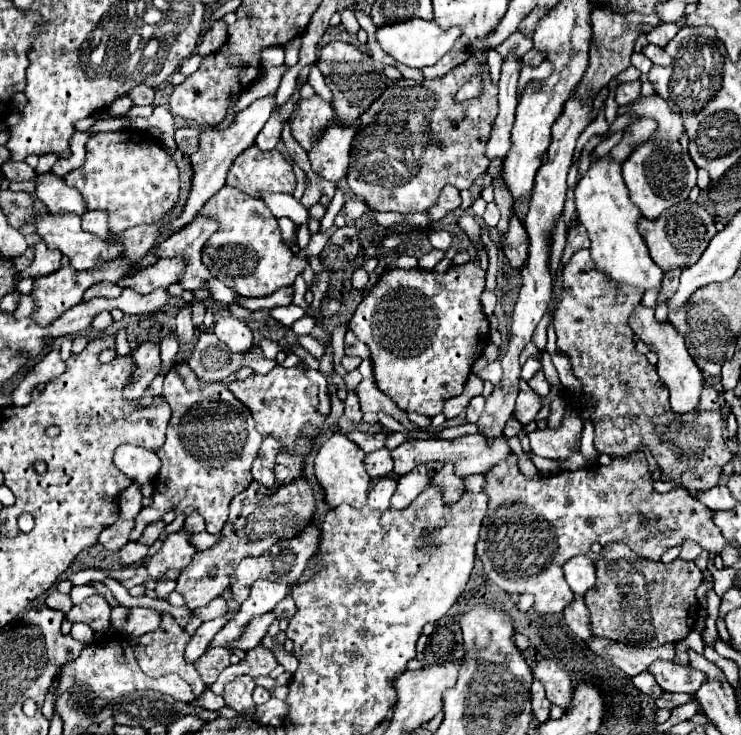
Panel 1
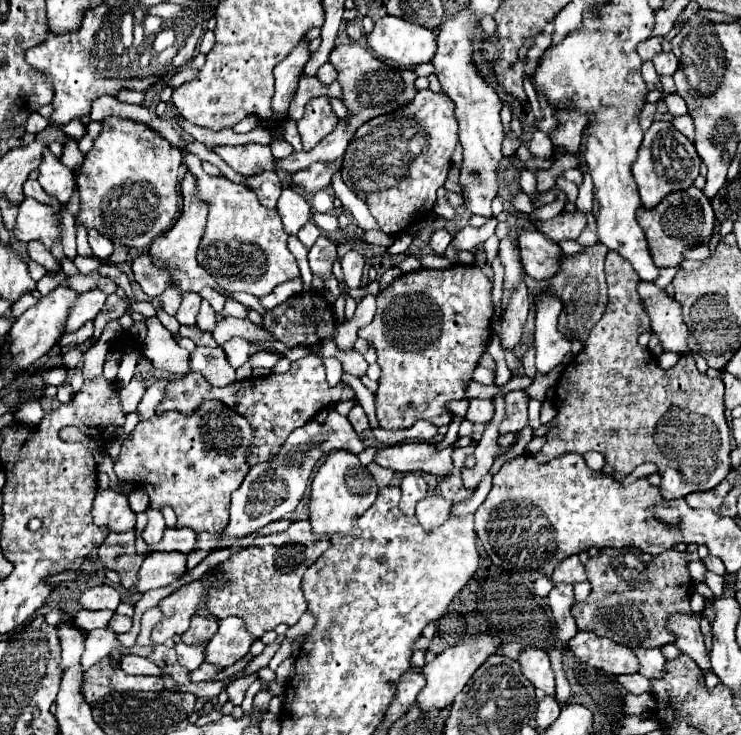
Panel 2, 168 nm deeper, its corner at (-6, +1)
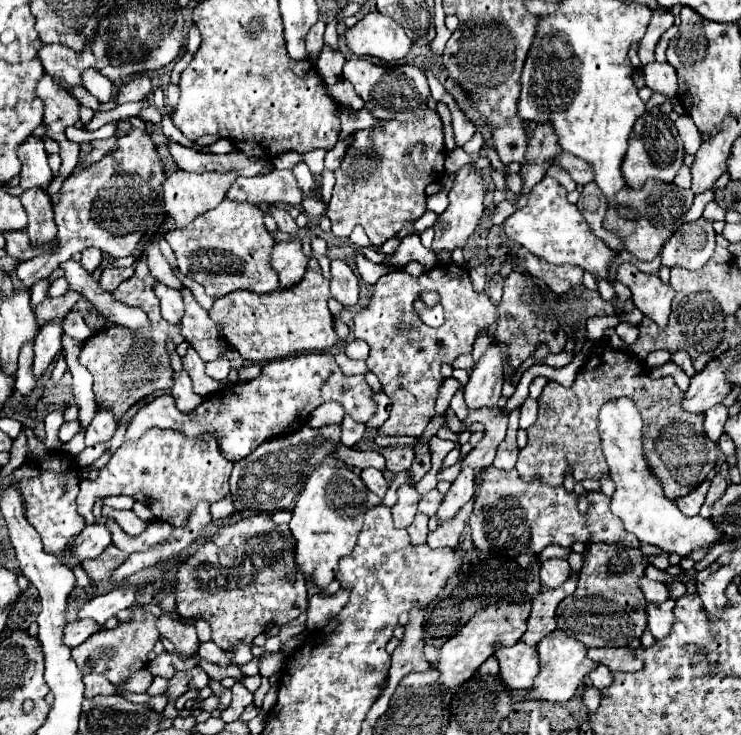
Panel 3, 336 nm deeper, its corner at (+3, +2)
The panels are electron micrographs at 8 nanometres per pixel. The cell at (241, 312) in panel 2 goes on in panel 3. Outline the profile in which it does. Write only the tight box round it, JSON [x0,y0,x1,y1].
[209,258,337,362]

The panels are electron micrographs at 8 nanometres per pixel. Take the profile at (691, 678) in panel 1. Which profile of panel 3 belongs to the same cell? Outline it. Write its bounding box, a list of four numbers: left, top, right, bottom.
[587,648,643,672]

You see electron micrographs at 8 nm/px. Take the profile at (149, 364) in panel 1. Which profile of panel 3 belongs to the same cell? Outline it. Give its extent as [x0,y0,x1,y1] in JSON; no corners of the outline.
[85,410,117,446]

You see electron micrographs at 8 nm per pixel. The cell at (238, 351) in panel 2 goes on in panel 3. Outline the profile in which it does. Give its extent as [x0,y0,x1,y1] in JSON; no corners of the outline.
[205,356,231,382]

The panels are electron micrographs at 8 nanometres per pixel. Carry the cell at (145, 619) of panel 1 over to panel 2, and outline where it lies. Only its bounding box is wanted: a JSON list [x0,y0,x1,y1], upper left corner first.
[108,613,132,633]

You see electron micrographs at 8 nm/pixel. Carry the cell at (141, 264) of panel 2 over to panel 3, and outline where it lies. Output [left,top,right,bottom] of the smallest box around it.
[101,266,133,292]

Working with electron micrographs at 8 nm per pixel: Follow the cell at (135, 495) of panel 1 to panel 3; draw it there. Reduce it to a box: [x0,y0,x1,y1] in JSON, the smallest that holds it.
[69,524,111,562]

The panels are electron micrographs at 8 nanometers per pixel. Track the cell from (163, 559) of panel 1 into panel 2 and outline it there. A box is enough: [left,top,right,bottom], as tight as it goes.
[136,551,186,591]

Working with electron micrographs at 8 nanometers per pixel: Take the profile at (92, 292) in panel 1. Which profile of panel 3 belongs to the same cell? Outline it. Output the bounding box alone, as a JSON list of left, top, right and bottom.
[33,324,63,380]

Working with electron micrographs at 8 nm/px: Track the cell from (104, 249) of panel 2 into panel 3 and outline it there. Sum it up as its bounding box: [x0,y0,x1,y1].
[81,248,101,272]

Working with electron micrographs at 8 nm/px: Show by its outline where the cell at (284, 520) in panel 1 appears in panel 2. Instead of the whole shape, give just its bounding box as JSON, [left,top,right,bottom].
[152,579,206,643]

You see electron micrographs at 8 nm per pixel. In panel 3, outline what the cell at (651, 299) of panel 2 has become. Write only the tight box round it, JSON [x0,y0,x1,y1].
[617,262,675,326]

